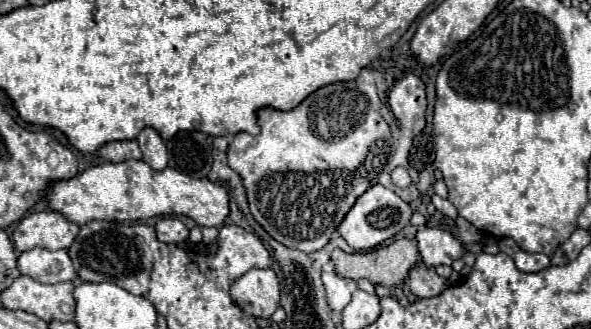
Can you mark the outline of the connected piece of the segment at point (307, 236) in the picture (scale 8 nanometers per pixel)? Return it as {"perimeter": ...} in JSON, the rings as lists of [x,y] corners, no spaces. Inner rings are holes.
{"perimeter":[[[363,68],[351,82],[329,84],[315,90],[295,110],[259,110],[257,116],[261,132],[257,136],[245,132],[233,136],[227,150],[227,162],[243,178],[253,218],[277,242],[301,252],[315,252],[323,248],[353,202],[377,180],[391,150],[391,128],[381,116],[379,92],[389,90],[391,84],[391,76]]]}

